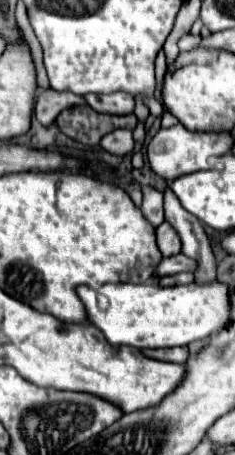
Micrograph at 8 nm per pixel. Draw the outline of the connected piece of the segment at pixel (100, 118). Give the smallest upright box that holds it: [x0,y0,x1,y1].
[58,105,138,145]

